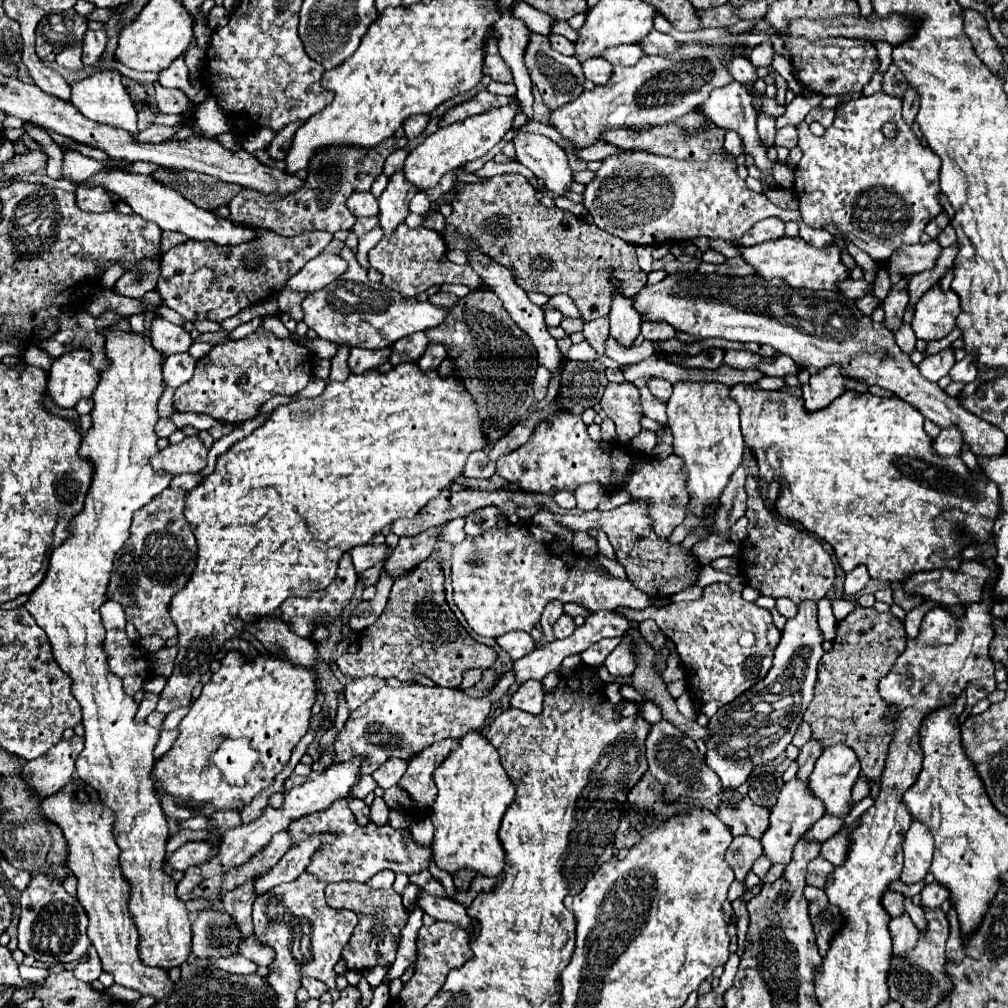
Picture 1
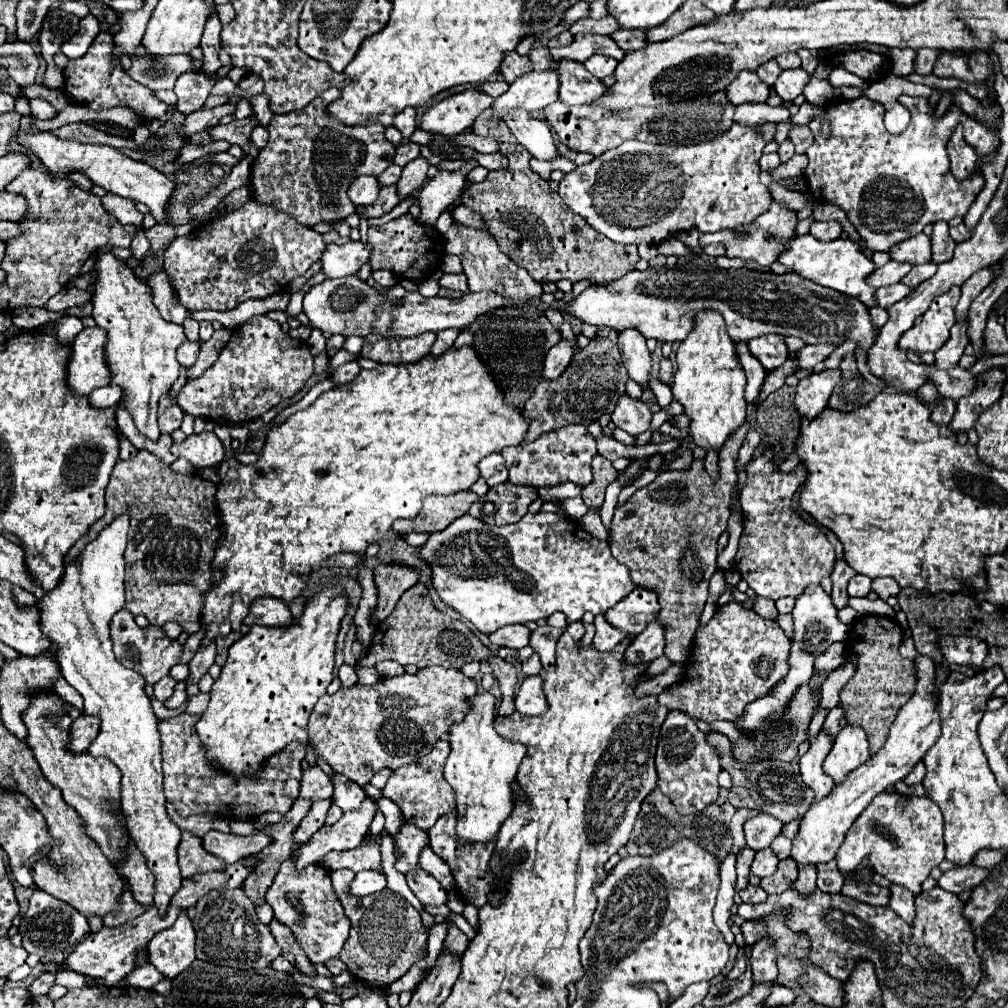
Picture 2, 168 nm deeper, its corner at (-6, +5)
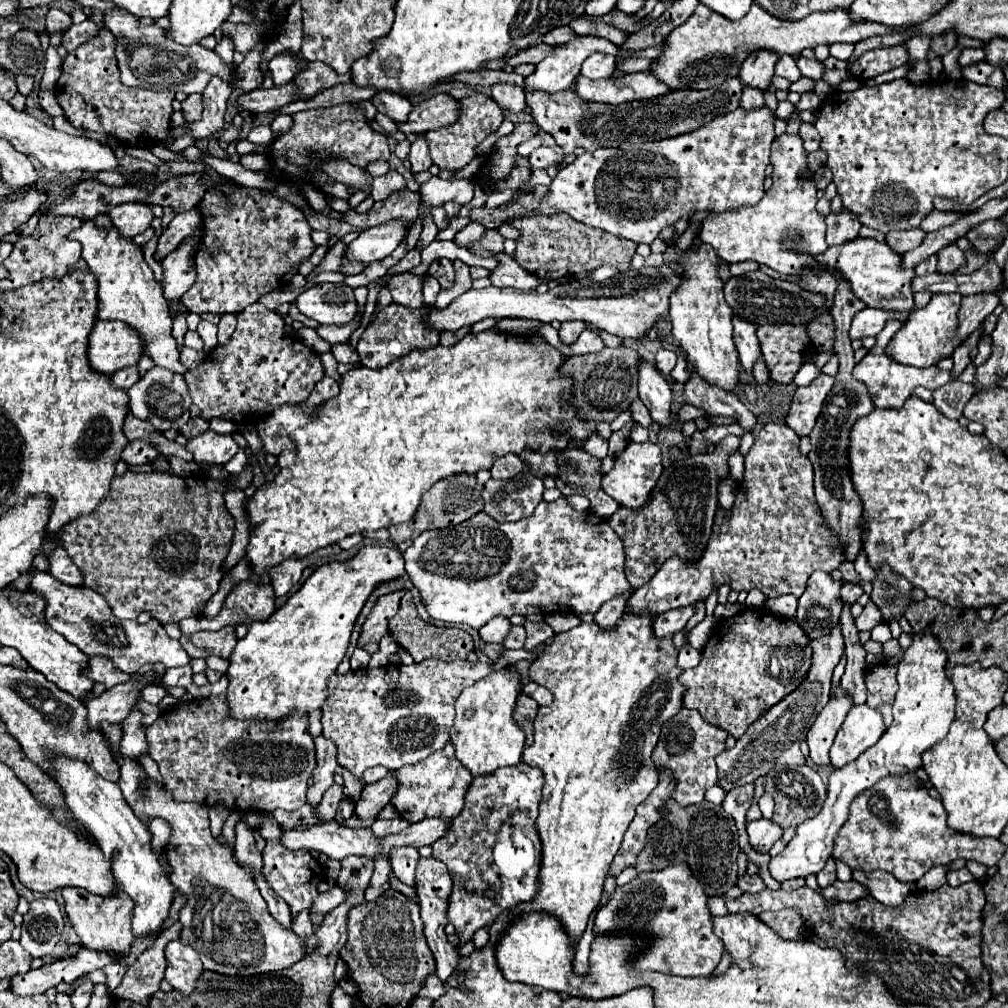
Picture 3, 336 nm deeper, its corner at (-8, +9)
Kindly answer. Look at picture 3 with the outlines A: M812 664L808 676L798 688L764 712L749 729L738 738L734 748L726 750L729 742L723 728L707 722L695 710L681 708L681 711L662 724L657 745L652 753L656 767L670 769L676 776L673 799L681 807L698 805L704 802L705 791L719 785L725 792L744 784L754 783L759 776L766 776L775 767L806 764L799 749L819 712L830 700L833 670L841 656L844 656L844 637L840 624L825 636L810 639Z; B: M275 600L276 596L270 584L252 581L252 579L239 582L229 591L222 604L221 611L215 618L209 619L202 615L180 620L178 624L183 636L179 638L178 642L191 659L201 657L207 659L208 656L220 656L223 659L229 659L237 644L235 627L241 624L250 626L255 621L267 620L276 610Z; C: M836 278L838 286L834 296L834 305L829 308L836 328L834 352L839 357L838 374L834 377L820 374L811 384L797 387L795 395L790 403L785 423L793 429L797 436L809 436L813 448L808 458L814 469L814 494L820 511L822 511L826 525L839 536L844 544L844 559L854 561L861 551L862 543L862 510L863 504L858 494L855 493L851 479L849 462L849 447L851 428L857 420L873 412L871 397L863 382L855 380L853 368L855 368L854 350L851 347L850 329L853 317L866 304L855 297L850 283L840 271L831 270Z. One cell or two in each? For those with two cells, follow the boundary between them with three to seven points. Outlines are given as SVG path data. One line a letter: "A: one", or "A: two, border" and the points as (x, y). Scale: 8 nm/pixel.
A: two, border (725, 750), (721, 751), (714, 758), (717, 772), (716, 783)
B: two, border (234, 627), (225, 625), (218, 630), (199, 630), (183, 635)
C: two, border (834, 377), (833, 385), (826, 394), (820, 412), (808, 435)

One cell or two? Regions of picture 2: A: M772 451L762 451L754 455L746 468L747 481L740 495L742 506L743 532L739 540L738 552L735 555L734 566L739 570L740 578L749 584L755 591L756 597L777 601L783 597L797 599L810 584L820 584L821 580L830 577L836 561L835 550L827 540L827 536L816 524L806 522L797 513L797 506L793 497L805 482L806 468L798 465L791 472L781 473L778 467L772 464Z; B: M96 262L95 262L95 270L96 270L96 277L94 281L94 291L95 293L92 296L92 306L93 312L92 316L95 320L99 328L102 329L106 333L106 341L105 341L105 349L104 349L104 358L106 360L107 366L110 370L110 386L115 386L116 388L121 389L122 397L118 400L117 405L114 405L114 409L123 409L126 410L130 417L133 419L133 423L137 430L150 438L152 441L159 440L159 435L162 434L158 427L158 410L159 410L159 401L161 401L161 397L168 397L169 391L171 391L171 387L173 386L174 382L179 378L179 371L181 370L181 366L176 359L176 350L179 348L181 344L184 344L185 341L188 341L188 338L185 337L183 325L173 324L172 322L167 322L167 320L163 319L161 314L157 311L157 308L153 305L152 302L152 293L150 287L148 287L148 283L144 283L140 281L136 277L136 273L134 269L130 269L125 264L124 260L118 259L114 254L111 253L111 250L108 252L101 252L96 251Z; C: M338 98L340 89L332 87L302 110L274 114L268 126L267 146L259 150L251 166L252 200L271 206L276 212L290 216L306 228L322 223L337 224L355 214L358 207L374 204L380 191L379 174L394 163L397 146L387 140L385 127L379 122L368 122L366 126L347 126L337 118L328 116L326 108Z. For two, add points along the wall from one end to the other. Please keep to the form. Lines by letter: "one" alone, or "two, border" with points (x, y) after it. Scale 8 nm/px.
A: one
B: one
C: two, border (377, 177), (362, 174), (348, 186), (347, 195), (357, 207)

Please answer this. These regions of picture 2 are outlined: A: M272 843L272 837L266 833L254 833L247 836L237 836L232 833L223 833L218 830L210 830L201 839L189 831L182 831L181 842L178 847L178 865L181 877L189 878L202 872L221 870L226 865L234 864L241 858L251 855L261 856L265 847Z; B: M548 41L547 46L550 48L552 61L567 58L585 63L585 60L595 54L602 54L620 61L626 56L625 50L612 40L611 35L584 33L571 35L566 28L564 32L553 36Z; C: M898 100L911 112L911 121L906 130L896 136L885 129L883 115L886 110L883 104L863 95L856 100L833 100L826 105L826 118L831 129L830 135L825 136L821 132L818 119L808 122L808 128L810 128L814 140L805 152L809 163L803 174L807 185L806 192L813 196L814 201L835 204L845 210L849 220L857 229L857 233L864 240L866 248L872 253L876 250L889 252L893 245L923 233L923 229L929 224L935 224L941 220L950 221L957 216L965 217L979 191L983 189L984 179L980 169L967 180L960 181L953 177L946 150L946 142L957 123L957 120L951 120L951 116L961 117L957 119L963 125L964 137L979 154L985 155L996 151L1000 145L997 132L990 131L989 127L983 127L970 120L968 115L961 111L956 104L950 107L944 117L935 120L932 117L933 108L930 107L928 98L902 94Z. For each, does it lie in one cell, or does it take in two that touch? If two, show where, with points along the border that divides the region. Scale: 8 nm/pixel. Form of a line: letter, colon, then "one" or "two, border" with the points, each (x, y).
A: two, border (202, 839), (202, 847), (219, 857), (226, 864)
B: two, border (574, 35), (573, 39), (566, 45), (550, 49)
C: one

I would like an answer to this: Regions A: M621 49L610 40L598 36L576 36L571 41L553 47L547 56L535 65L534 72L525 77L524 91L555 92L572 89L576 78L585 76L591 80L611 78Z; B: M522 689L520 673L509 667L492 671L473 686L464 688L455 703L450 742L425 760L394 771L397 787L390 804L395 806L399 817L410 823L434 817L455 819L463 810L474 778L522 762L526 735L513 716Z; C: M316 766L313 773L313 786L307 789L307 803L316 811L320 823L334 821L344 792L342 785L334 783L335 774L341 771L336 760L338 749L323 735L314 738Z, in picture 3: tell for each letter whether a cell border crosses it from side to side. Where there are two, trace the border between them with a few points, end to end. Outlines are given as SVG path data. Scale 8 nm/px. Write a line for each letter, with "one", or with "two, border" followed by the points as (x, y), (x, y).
A: two, border (616, 57), (606, 53), (594, 52), (582, 63), (579, 71), (580, 74)
B: two, border (450, 740), (454, 746), (455, 757), (474, 777)
C: two, border (334, 783), (322, 794), (318, 804), (313, 808)

